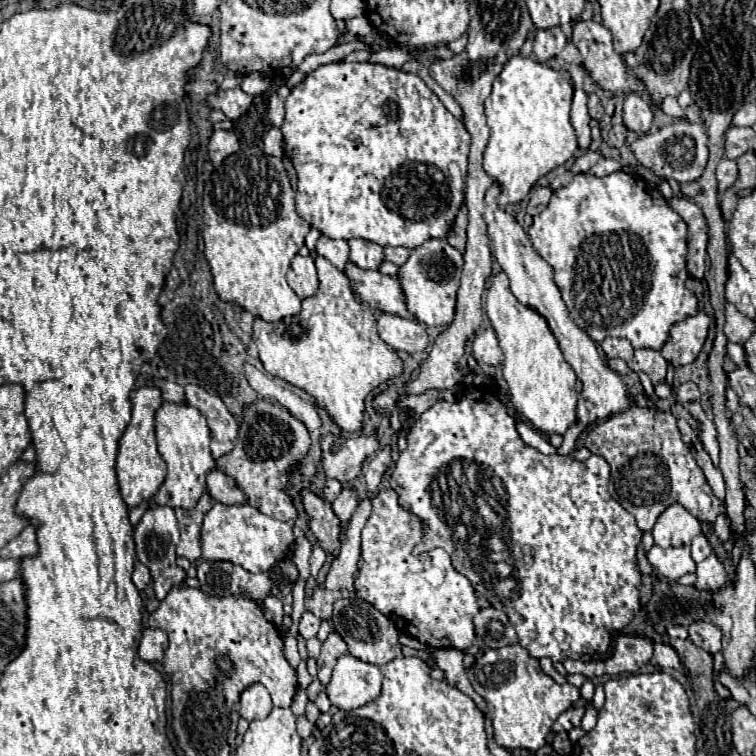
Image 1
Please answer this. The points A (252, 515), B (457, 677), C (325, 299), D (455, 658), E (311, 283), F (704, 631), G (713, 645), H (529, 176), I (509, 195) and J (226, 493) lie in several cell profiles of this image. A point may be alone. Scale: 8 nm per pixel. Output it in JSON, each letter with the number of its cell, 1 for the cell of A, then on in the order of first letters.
{"A":1,"B":2,"C":3,"D":2,"E":4,"F":5,"G":5,"H":6,"I":6,"J":7}

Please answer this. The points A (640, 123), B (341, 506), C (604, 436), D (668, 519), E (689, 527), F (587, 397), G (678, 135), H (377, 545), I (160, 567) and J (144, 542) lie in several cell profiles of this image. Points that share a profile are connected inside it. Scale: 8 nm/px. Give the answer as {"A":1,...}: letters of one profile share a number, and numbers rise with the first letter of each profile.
{"A":1,"B":2,"C":3,"D":4,"E":4,"F":5,"G":6,"H":7,"I":8,"J":8}

